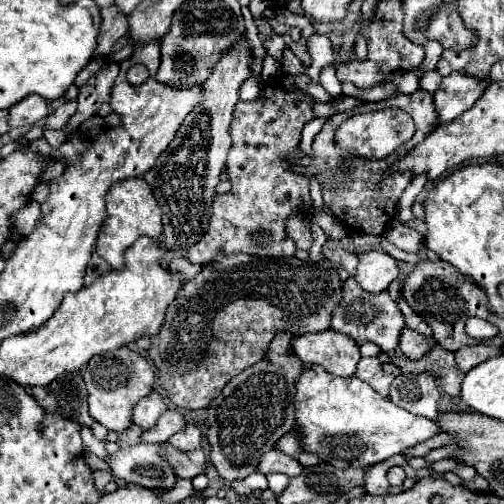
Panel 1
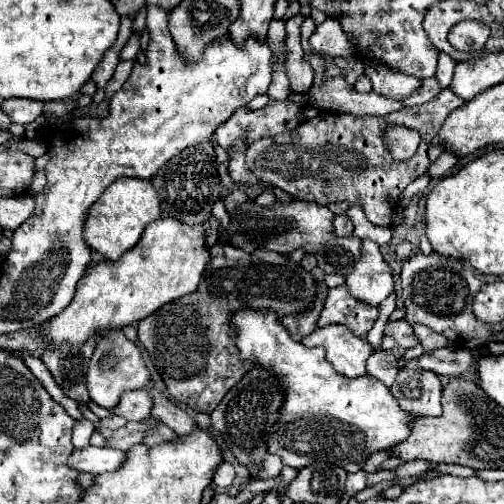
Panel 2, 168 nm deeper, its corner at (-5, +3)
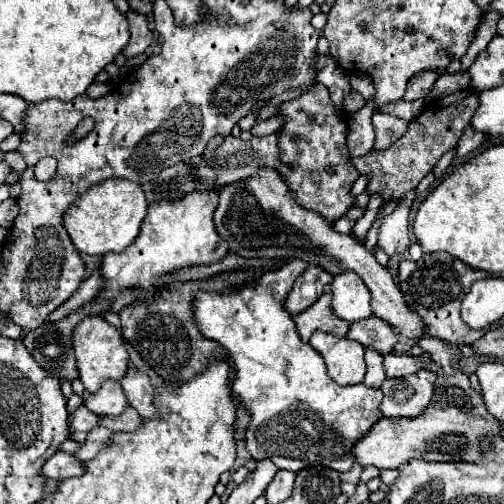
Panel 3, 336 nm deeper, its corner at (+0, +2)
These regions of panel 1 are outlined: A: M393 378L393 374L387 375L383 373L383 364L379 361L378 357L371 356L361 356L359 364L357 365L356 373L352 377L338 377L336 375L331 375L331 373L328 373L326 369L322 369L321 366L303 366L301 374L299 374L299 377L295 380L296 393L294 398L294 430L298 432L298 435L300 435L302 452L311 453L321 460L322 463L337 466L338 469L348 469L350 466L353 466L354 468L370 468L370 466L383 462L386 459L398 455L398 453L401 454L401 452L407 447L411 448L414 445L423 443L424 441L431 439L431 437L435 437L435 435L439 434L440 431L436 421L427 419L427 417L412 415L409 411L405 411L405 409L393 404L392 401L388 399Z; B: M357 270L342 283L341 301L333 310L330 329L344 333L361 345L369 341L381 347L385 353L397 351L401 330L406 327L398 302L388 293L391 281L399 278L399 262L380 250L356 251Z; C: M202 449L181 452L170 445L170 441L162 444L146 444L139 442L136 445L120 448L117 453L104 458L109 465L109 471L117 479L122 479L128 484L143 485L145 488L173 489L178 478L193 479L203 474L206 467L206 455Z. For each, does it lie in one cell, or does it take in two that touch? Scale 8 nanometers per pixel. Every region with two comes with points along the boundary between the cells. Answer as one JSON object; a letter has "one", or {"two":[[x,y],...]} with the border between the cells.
{"A":{"two":[[355,376],[370,384],[383,396],[388,397]]},"B":{"two":[[354,276],[354,280],[368,292],[375,293],[387,290]]},"C":{"two":[[163,445],[163,455],[177,478]]}}

